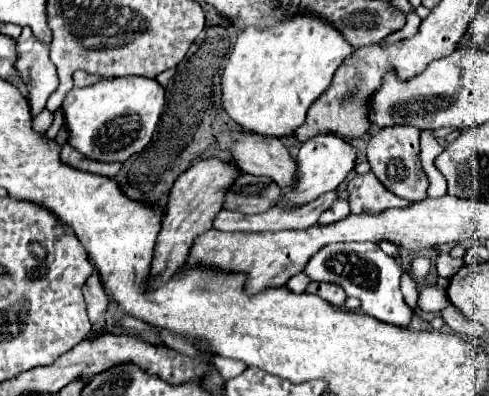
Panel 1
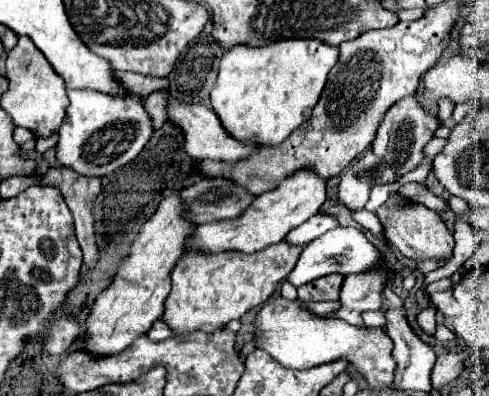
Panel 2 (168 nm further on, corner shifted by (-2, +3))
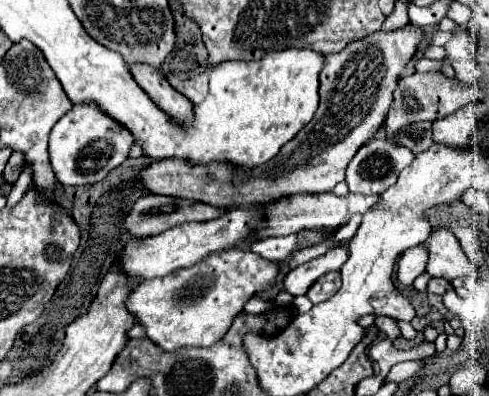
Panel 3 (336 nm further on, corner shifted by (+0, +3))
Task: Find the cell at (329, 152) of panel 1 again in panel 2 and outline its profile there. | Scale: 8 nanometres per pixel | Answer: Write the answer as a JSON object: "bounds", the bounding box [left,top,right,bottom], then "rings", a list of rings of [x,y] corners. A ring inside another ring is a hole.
{"bounds":[186,167,326,253],"rings":[[[308,167],[296,169],[276,189],[258,195],[256,201],[252,201],[252,205],[240,217],[232,221],[214,221],[198,225],[186,249],[206,251],[206,253],[234,251],[234,249],[244,253],[254,253],[258,249],[266,249],[274,243],[280,243],[286,237],[286,233],[290,233],[290,229],[302,225],[312,215],[316,215],[324,201],[326,201],[326,181],[322,181],[322,177],[318,177],[318,173],[314,173]]]}

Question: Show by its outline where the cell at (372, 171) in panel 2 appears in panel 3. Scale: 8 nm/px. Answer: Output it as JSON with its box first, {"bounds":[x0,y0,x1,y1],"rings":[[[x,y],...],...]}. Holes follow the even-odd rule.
{"bounds":[346,139,414,195],"rings":[[[372,139],[358,149],[346,169],[346,183],[352,193],[380,195],[392,187],[400,171],[414,161],[414,153],[406,147]]]}

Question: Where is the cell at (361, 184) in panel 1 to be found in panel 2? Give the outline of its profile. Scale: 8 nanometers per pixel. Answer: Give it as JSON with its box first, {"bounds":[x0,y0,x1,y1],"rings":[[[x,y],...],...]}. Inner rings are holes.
{"bounds":[376,193,454,261],"rings":[[[392,193],[388,201],[376,209],[376,215],[386,229],[388,241],[392,241],[402,255],[418,261],[432,259],[432,257],[452,257],[452,247],[454,247],[452,233],[448,233],[440,217],[428,207],[424,207],[422,203],[410,201],[410,205],[406,205],[406,201],[398,201],[398,193]]]}

